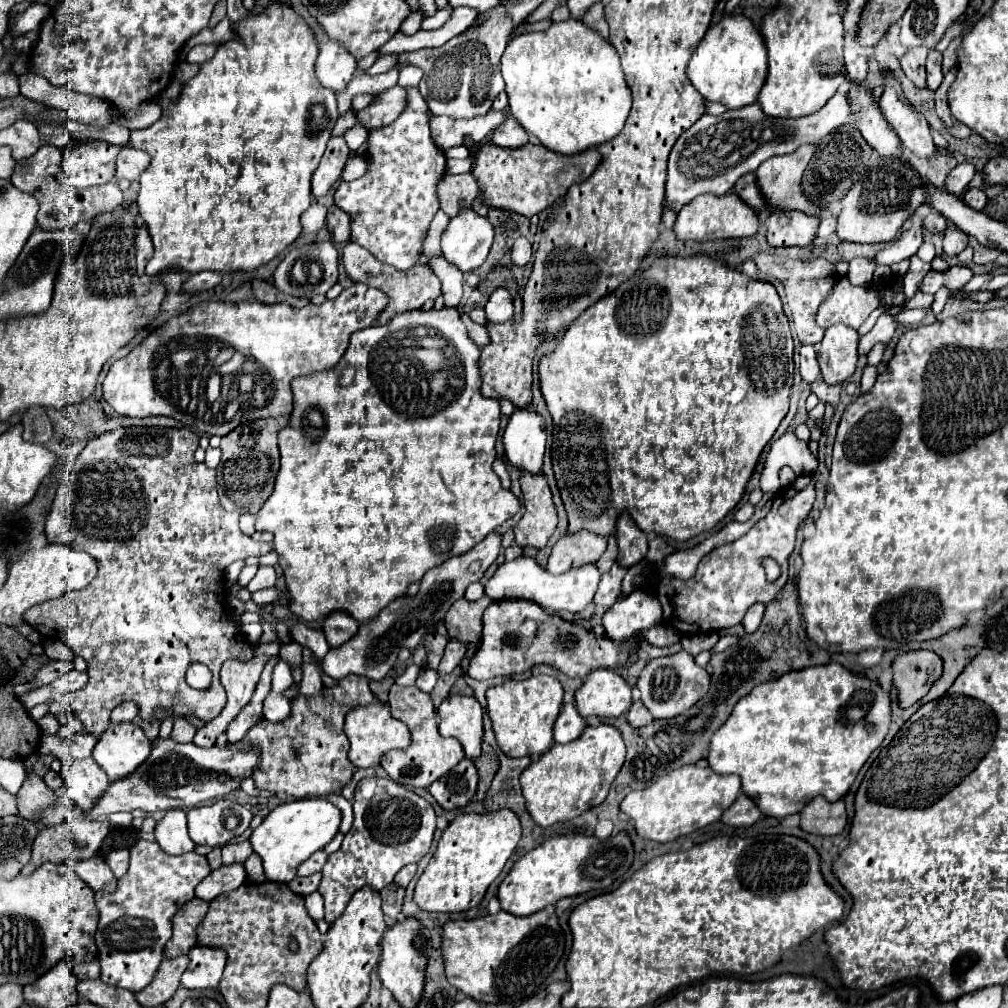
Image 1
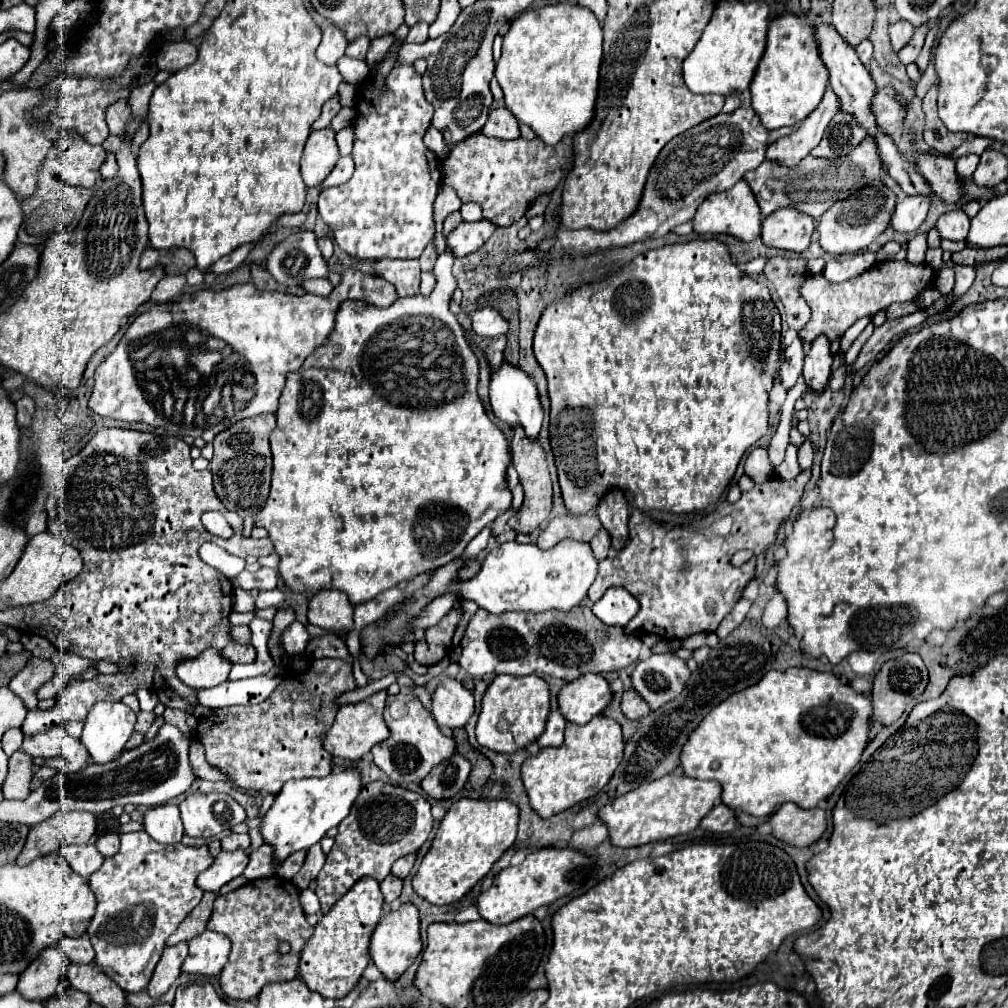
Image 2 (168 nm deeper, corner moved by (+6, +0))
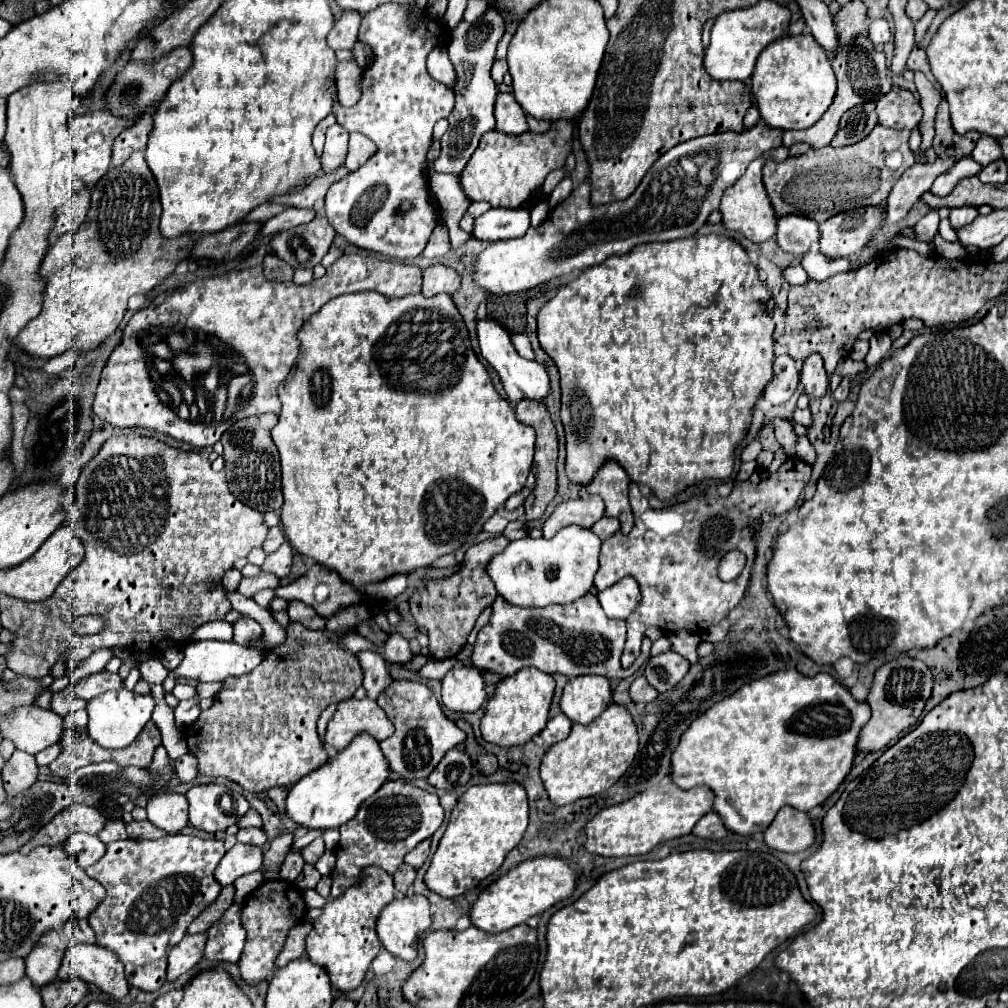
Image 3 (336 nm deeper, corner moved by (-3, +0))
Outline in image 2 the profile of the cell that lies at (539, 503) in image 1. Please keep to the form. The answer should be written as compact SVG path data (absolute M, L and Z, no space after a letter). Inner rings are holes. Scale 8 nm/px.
M515 425L513 429L513 439L511 439L511 453L513 453L513 465L519 473L521 485L525 489L525 501L521 509L509 519L509 527L515 529L517 533L531 533L535 531L549 515L551 511L551 477L549 477L549 467L547 467L547 457L537 439L529 439L523 431L521 425Z

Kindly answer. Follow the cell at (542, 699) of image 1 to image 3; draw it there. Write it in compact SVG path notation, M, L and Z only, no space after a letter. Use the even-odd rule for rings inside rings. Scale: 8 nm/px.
M522 669L512 677L500 681L494 689L494 695L486 703L486 713L482 717L482 737L484 741L500 747L520 745L532 741L548 723L548 711L554 697L554 679L552 675L540 669Z

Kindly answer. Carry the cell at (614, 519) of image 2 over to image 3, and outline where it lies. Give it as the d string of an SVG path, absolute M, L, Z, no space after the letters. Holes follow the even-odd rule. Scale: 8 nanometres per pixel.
M614 461L606 463L598 471L594 481L586 485L586 491L602 497L602 501L606 503L606 515L612 515L620 521L622 533L628 533L634 527L634 517L632 517L632 509L628 501L630 479L618 463Z

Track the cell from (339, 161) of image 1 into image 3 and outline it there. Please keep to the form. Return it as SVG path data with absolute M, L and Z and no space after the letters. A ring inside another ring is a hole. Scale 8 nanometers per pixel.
M338 123L332 125L326 131L326 143L324 143L324 153L320 157L322 161L322 171L332 173L338 167L344 165L346 159L346 149L348 149L348 131L340 127Z

